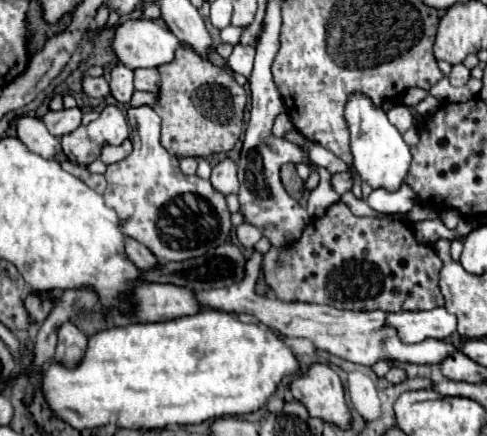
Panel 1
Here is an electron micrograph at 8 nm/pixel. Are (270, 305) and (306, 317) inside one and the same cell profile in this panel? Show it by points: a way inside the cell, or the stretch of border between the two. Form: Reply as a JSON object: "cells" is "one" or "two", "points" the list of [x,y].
{"cells":"one","points":[[304,314]]}

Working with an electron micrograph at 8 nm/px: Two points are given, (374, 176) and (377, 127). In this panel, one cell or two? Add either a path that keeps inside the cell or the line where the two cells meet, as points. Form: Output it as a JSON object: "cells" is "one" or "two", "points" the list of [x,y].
{"cells":"one","points":[[377,152]]}

